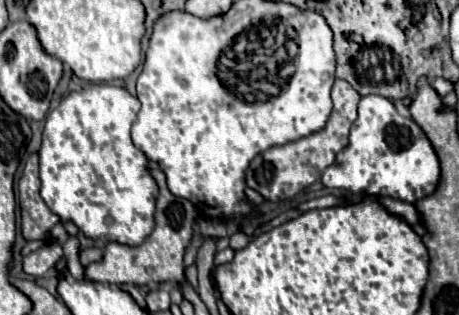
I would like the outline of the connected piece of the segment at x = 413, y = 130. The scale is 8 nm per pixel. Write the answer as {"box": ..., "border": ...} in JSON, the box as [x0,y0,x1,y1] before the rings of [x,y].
{"box":[322,96,440,202],"border":[[[364,96],[358,104],[358,118],[350,128],[350,142],[336,154],[332,166],[322,174],[328,188],[350,190],[352,194],[376,194],[418,202],[430,196],[440,180],[438,156],[420,126],[402,116],[392,100],[384,96]]]}

